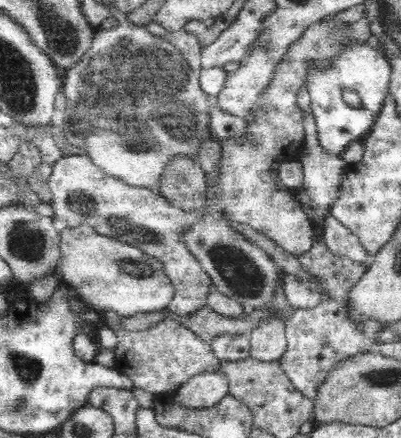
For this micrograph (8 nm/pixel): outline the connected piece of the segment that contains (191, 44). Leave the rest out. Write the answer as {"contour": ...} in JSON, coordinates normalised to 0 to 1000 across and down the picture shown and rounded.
{"contour":[[[384,46],[359,59],[372,73],[406,84],[406,91],[421,94],[436,103],[459,128],[459,135],[474,146],[474,153],[494,164],[501,160],[501,119],[504,100],[496,89],[459,64],[451,68],[411,68],[394,50]]]}

